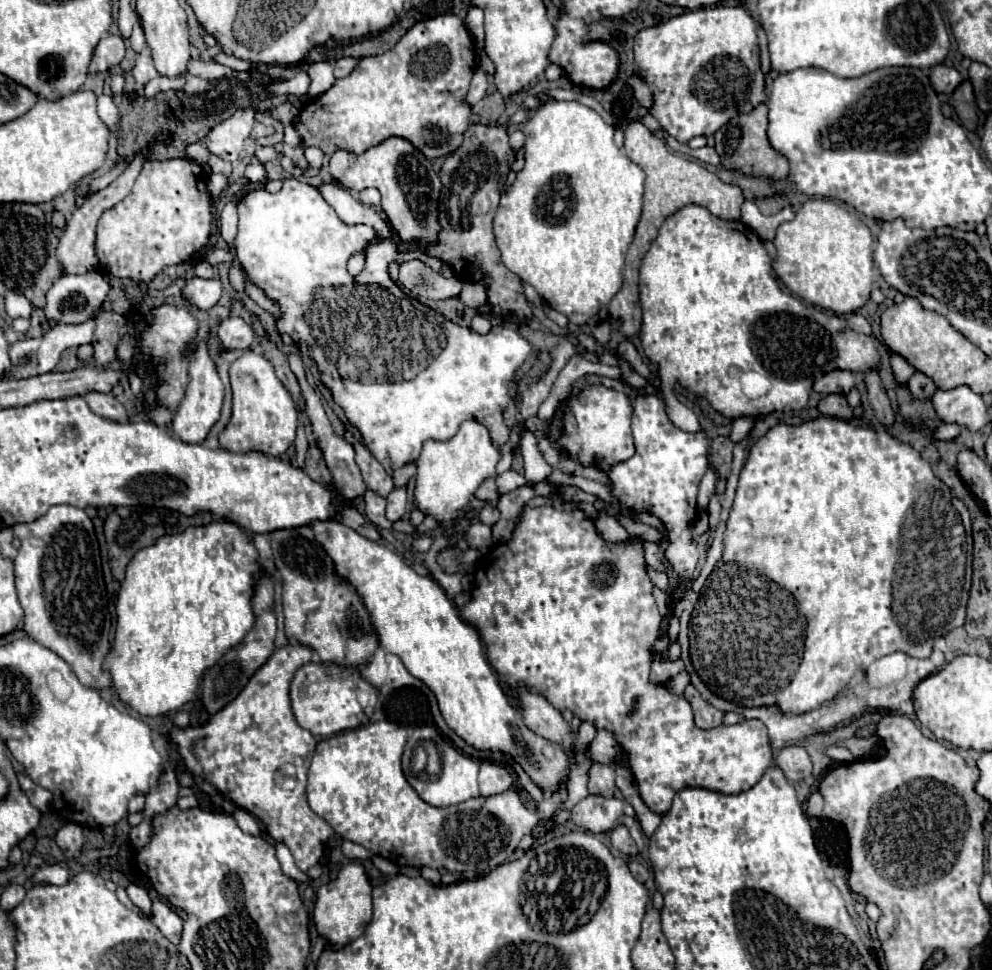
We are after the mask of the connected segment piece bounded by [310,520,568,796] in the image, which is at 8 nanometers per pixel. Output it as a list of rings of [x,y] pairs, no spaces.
[[[336,520],[312,522],[310,528],[316,534],[316,542],[332,558],[336,574],[356,588],[360,600],[364,602],[364,606],[370,614],[372,626],[380,638],[380,646],[386,652],[400,656],[406,670],[412,676],[416,676],[418,680],[422,680],[434,692],[446,724],[460,738],[464,738],[470,746],[474,746],[478,750],[500,750],[500,752],[510,754],[518,764],[522,764],[526,774],[546,792],[546,796],[552,794],[556,790],[556,786],[566,780],[566,774],[568,774],[566,754],[562,752],[562,748],[558,744],[554,744],[546,738],[540,738],[536,734],[532,736],[532,732],[524,726],[522,718],[516,718],[514,708],[510,706],[506,694],[502,692],[502,688],[498,684],[498,678],[496,678],[492,666],[486,660],[478,632],[458,616],[458,608],[448,600],[446,592],[432,578],[416,574],[398,554],[394,554],[386,546],[380,546],[380,544],[360,536],[352,528],[344,526],[342,522],[336,522]]]

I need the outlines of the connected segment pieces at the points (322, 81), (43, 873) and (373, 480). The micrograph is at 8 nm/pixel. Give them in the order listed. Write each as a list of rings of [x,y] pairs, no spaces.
[[[328,60],[310,64],[308,74],[310,74],[310,90],[308,90],[308,94],[312,97],[321,96],[336,82],[336,78],[334,78],[334,64],[328,62]]]
[[[59,864],[43,865],[33,875],[32,881],[35,884],[46,883],[57,886],[64,885],[70,879],[67,869]]]
[[[346,432],[344,438],[348,442],[352,442],[354,448],[356,448],[356,464],[358,464],[358,468],[362,472],[362,478],[364,478],[366,486],[372,488],[380,496],[388,496],[390,490],[394,488],[392,476],[382,468],[382,464],[350,432]]]

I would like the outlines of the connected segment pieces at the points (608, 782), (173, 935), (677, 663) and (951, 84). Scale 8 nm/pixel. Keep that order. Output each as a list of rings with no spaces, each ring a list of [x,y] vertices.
[[[594,762],[588,772],[588,790],[590,794],[612,796],[616,790],[616,772],[608,764]]]
[[[154,900],[154,902],[152,902],[150,920],[162,930],[162,934],[164,934],[172,944],[180,944],[182,918],[176,914],[176,910],[174,910],[168,902],[164,902],[164,900]]]
[[[656,658],[652,662],[652,672],[650,672],[650,680],[658,682],[658,684],[668,684],[668,680],[674,680],[678,676],[678,672],[684,670],[684,662],[682,658],[678,660],[660,660]]]
[[[934,66],[932,68],[932,74],[930,74],[930,80],[934,82],[934,88],[938,92],[944,92],[944,94],[952,94],[960,84],[962,84],[962,76],[956,68],[948,68],[948,66]]]

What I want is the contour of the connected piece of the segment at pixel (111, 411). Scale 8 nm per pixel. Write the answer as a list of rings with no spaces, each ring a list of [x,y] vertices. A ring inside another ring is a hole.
[[[86,392],[84,394],[84,400],[86,400],[86,404],[90,406],[90,410],[94,414],[98,414],[102,418],[108,418],[108,420],[114,420],[114,422],[120,422],[120,424],[126,424],[128,422],[128,416],[126,416],[124,406],[112,394]]]

